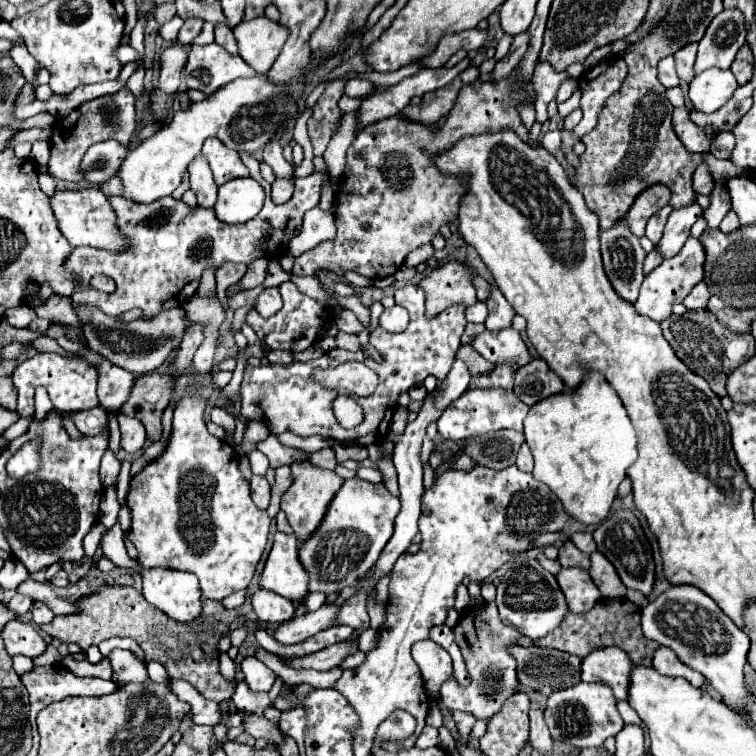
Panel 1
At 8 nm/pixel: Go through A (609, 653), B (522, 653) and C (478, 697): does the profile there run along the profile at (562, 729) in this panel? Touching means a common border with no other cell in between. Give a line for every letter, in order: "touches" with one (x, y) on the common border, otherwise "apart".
A: touches (604, 684)
B: touches (563, 688)
C: apart

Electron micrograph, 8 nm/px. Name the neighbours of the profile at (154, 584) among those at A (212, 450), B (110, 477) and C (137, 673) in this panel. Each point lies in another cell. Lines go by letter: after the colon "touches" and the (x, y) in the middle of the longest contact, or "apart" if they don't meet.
A: touches (180, 570)
B: apart
C: apart

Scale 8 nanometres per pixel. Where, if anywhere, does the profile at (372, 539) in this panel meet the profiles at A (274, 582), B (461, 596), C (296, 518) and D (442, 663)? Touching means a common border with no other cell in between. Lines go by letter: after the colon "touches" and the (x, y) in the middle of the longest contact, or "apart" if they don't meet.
A: touches (302, 566)
B: apart
C: touches (323, 512)
D: apart

